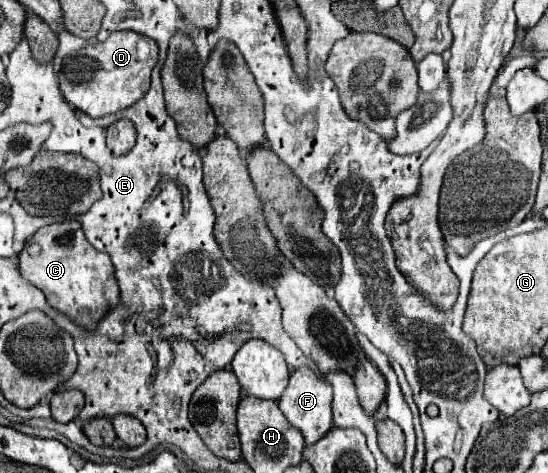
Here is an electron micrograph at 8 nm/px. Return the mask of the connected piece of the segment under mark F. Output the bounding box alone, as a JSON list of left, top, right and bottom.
[280,367,332,445]

